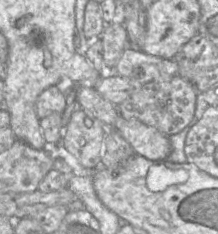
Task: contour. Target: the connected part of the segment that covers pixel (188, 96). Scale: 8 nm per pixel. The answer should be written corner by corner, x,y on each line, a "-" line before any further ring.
181,76
165,81
152,81
135,86
133,93
121,103
119,113
126,119
137,119
156,128
166,136
182,131
193,119
196,108
197,90
194,85

